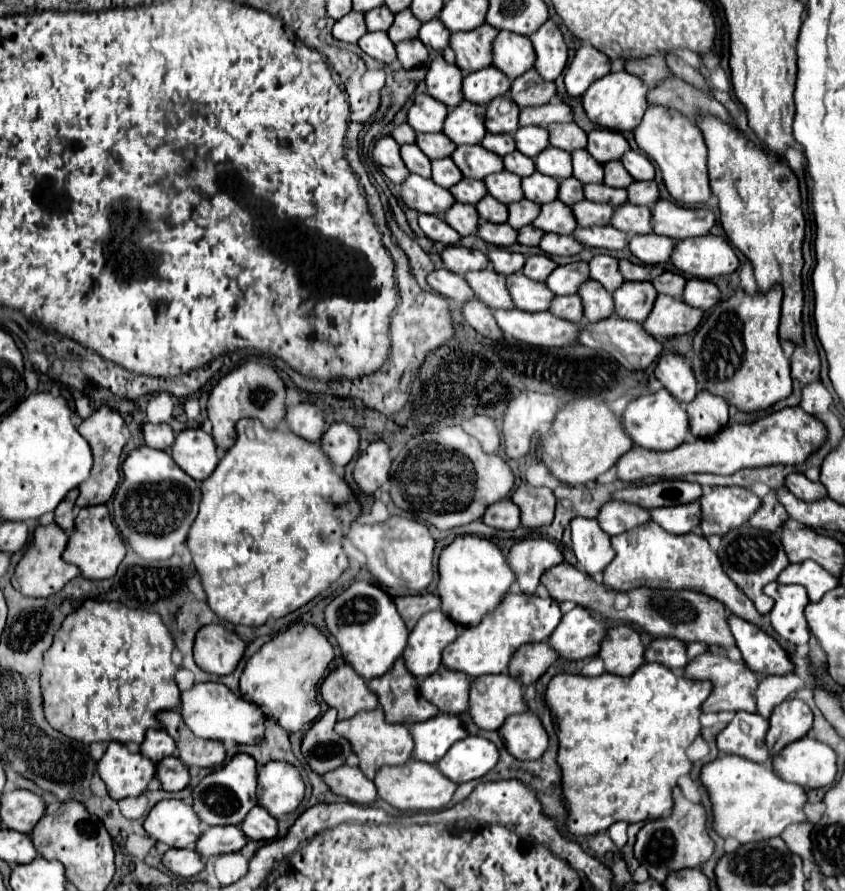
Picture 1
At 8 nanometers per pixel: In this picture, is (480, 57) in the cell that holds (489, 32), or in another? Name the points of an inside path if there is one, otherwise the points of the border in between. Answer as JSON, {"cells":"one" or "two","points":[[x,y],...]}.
{"cells":"one","points":[[484,45]]}

